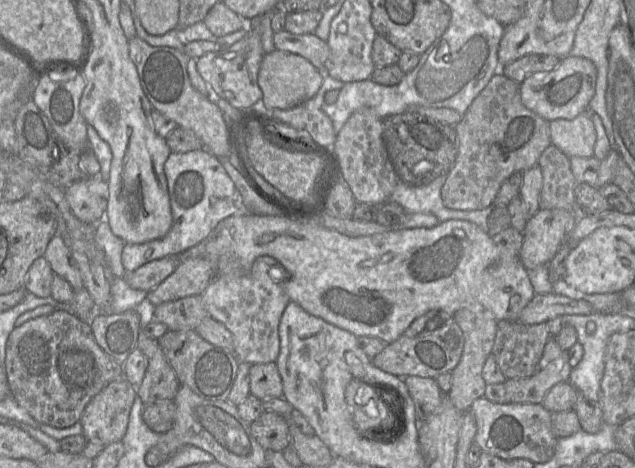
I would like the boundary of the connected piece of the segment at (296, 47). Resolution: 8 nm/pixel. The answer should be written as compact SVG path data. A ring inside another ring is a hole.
M282 29L274 33L273 42L276 49L300 55L309 60L317 69L325 70L330 48L327 41L320 39L314 33L292 34Z

